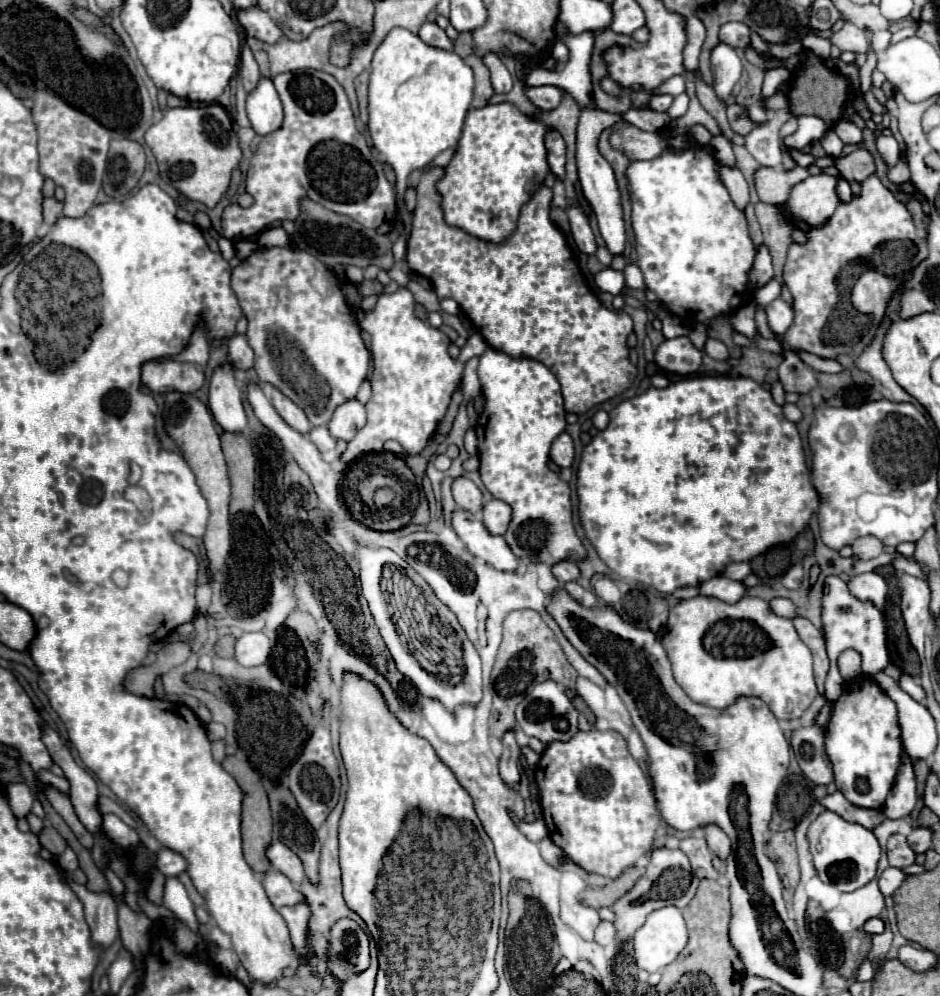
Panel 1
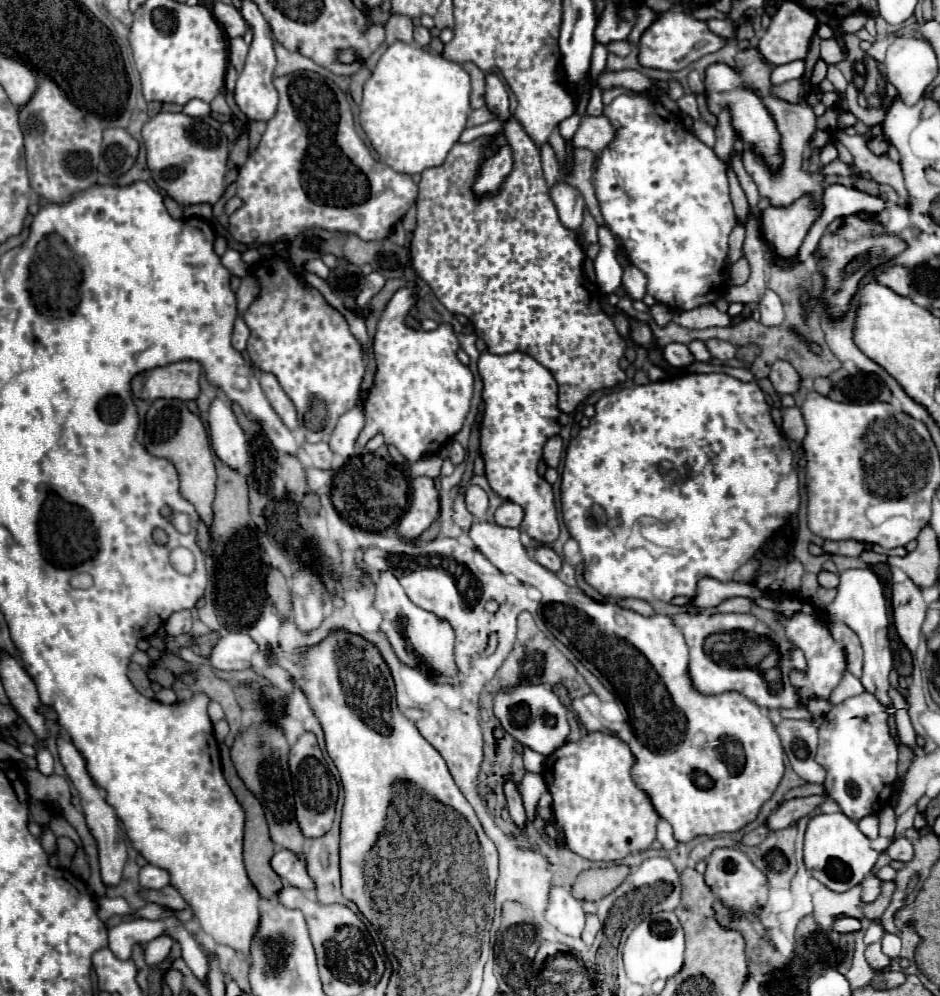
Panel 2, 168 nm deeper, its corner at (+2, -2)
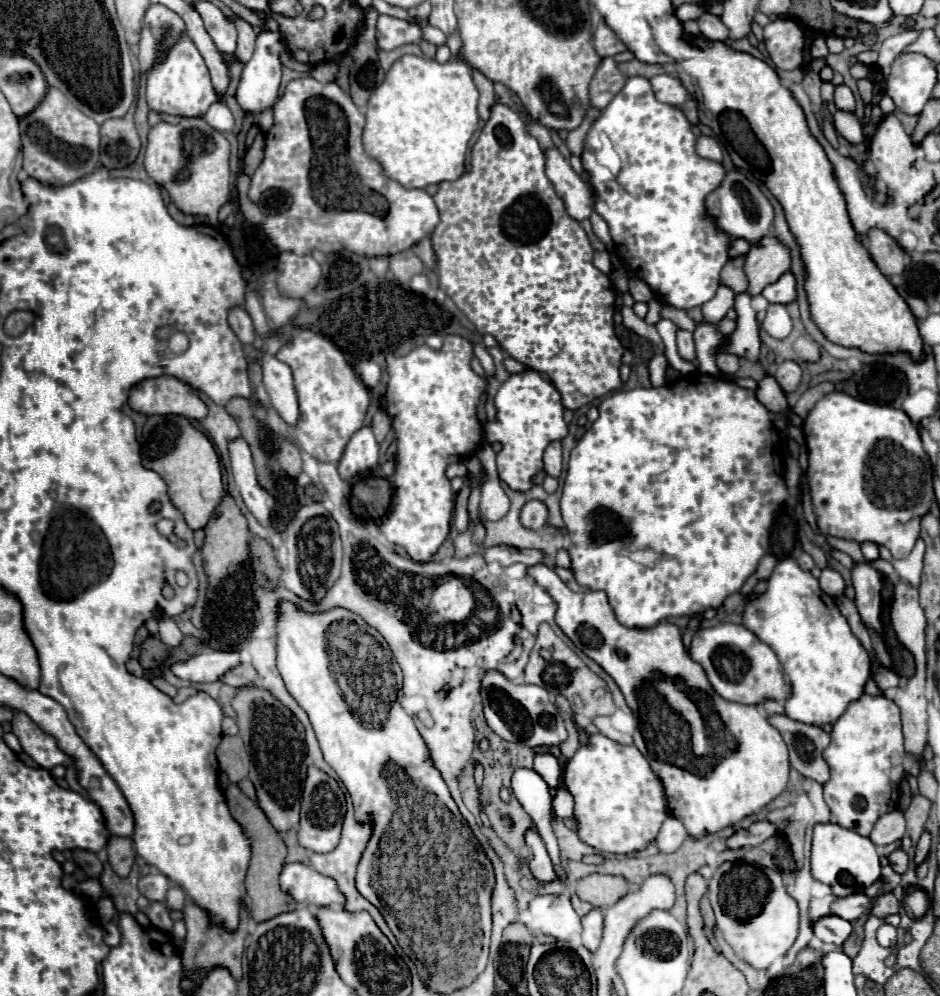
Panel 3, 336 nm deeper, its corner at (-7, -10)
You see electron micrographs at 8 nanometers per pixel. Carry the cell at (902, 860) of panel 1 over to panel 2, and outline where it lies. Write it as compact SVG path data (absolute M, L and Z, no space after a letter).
M885 806L877 814L877 818L879 818L879 834L881 836L893 836L893 832L895 832L895 810L893 810L893 806Z

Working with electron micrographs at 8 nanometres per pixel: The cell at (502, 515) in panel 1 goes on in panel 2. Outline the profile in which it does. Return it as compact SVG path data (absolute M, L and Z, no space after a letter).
M505 500L497 512L495 512L495 522L499 526L509 526L509 528L519 528L523 522L523 508L519 504L513 504Z

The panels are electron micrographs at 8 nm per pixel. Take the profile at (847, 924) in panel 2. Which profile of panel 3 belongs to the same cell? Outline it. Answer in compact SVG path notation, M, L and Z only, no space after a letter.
M838 916L820 918L812 928L822 942L834 942L834 944L844 944L852 934L852 924Z

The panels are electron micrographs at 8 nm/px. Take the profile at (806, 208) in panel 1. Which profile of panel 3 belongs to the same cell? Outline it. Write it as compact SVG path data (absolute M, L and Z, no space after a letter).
M764 236L754 244L746 256L746 276L748 276L748 294L760 294L768 284L776 282L782 274L790 270L792 254L776 236Z

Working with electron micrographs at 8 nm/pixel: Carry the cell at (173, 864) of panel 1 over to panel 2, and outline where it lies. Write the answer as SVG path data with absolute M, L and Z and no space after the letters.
M147 864L139 870L139 884L141 888L153 888L153 890L165 888L169 884L169 874L157 866Z

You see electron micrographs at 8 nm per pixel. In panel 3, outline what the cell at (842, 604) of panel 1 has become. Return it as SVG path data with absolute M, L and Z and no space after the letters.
M824 568L822 570L822 576L818 578L820 580L820 588L828 594L828 596L840 596L844 592L844 580L842 576L836 572L836 570L830 570L830 568Z

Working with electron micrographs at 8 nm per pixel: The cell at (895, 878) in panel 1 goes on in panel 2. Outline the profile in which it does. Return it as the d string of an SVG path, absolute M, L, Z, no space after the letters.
M869 874L869 876L861 882L861 894L859 894L861 904L873 902L873 900L879 896L879 892L881 892L881 880L875 878L873 874Z

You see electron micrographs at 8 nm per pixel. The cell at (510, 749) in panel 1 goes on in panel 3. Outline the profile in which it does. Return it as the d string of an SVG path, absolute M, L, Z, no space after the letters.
M528 828L524 834L526 840L526 850L528 850L528 860L530 860L530 870L538 880L554 880L554 864L548 856L548 850L542 842L542 838L538 836L538 832L534 828Z

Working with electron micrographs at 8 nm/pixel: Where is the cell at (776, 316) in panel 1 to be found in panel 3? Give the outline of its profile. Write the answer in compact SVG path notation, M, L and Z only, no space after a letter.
M770 304L766 318L762 322L762 328L772 336L772 338L786 338L792 332L792 320L788 316L788 310L784 304Z

